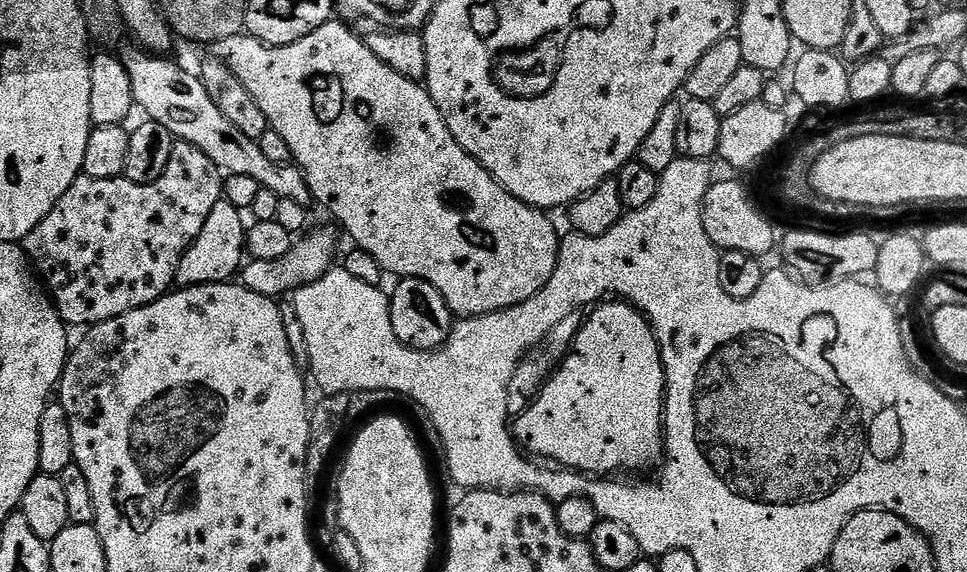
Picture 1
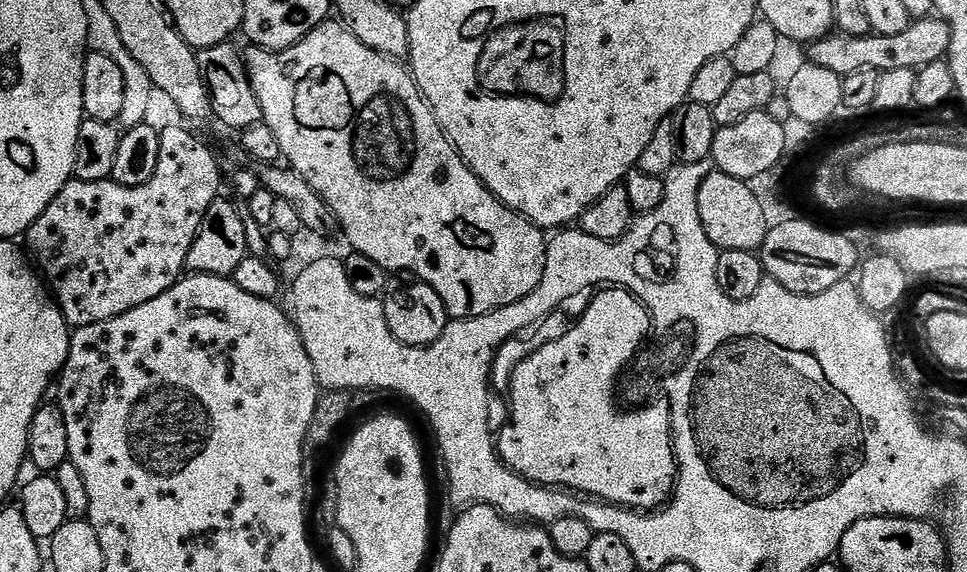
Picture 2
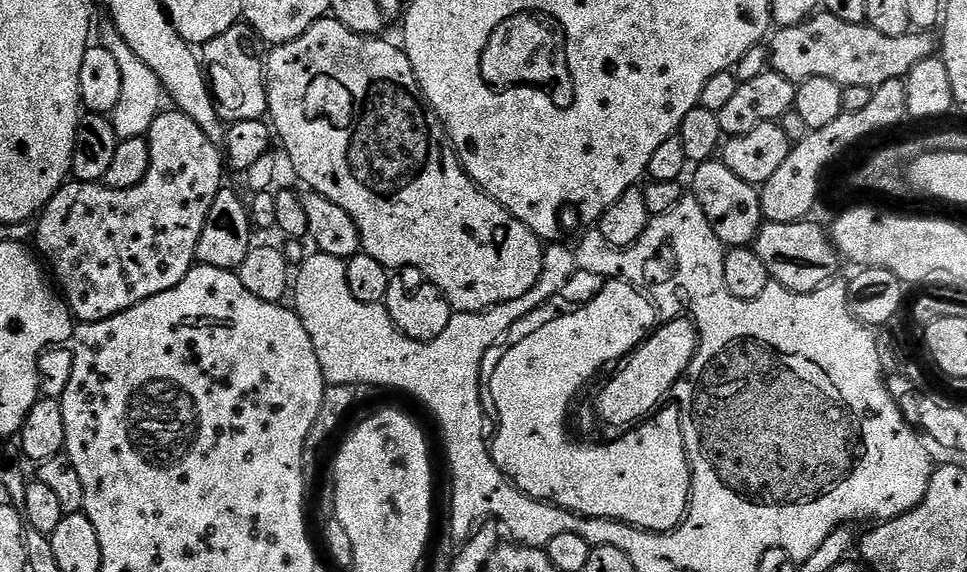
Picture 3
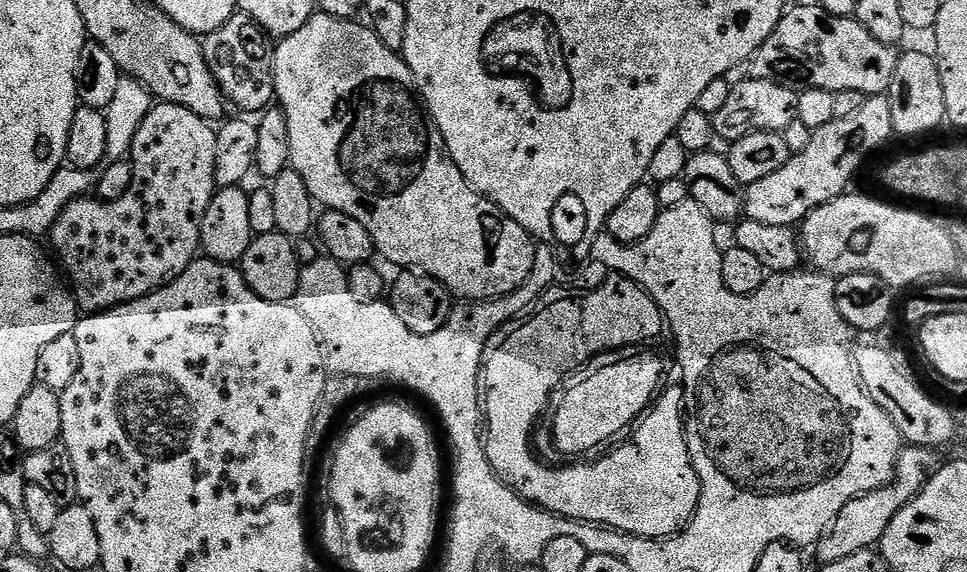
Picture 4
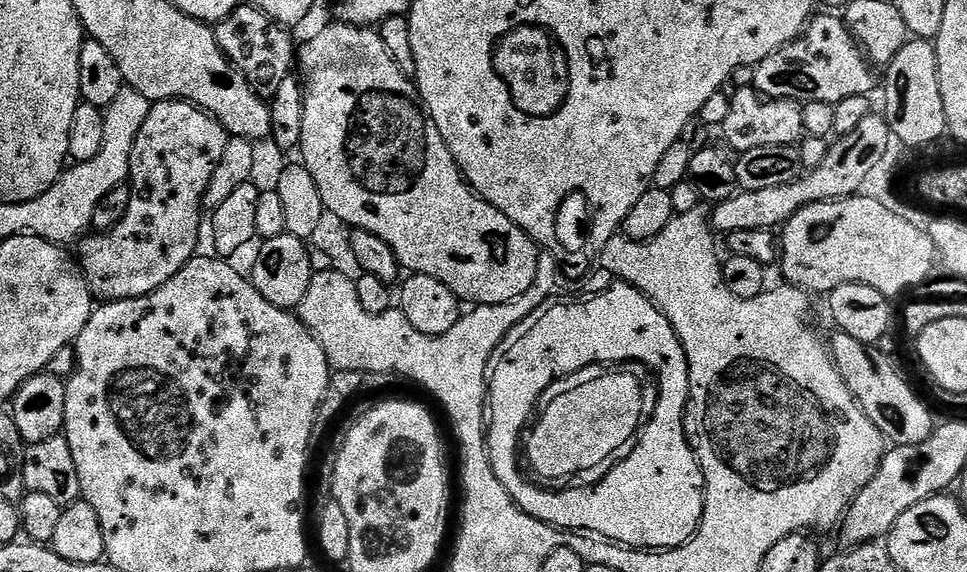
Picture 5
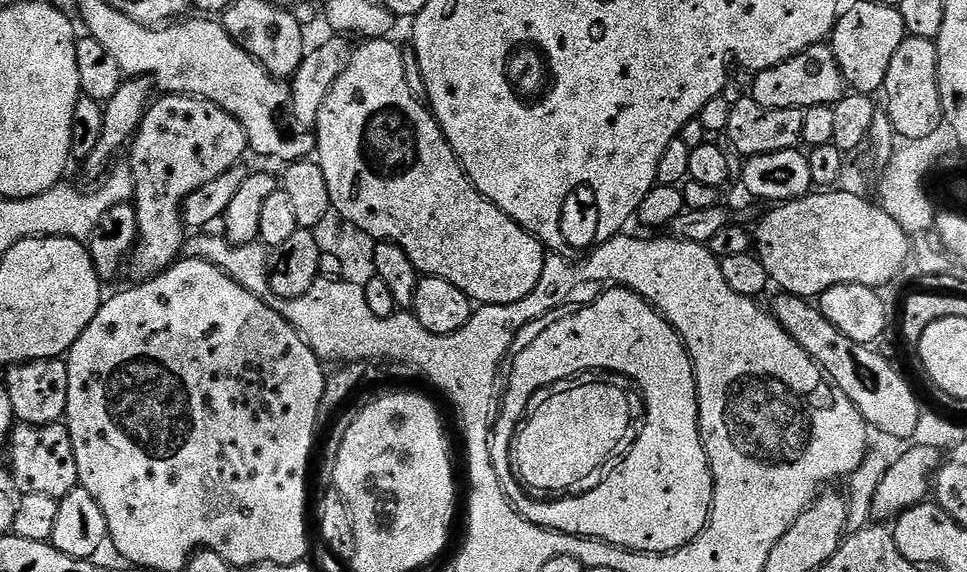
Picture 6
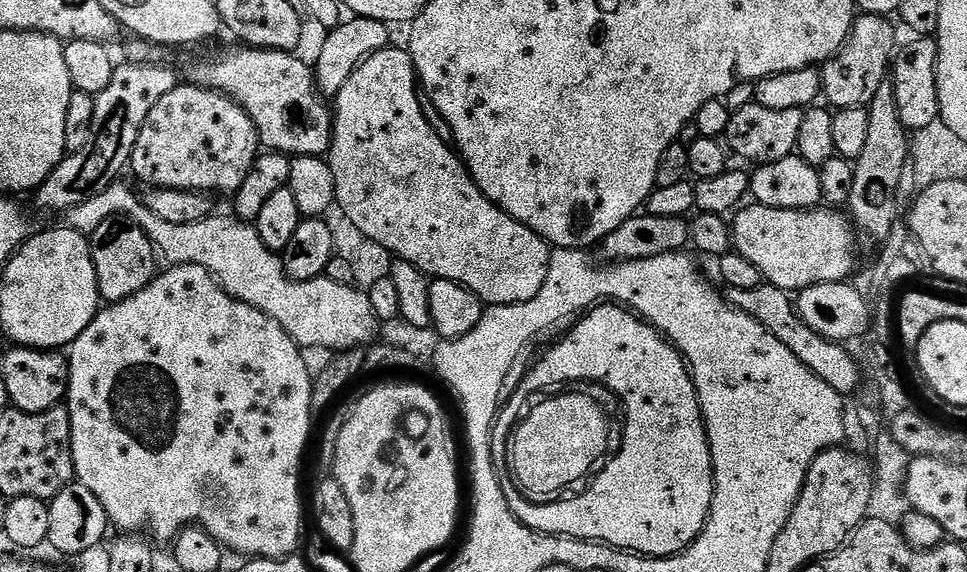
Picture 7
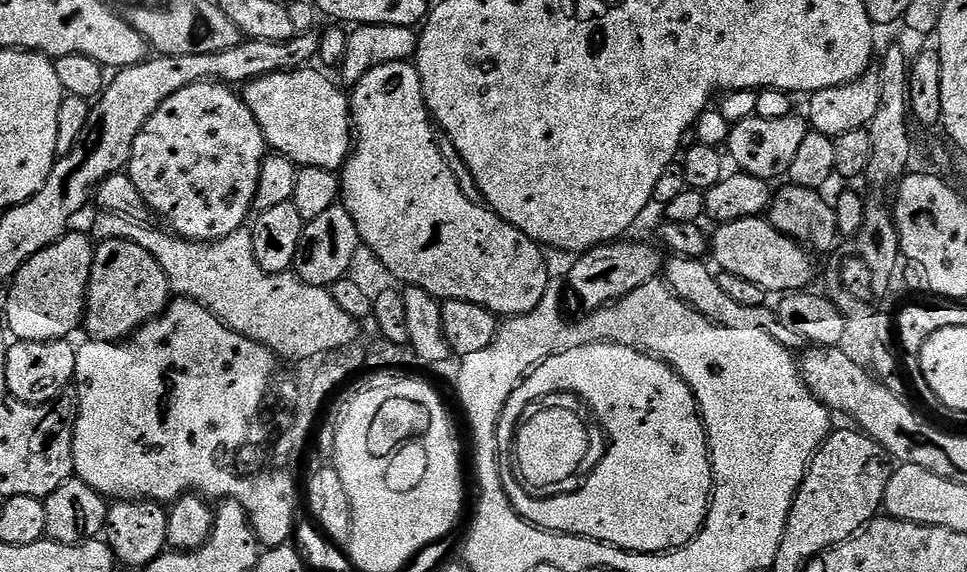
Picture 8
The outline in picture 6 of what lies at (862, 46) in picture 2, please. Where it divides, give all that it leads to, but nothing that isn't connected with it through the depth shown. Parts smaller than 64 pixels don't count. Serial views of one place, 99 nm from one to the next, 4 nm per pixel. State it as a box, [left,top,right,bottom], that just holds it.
[751,43,846,108]

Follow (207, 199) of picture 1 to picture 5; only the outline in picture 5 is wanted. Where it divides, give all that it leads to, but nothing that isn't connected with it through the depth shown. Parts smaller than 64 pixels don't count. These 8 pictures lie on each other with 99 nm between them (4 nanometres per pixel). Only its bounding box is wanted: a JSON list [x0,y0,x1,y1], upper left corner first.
[78,100,229,302]

